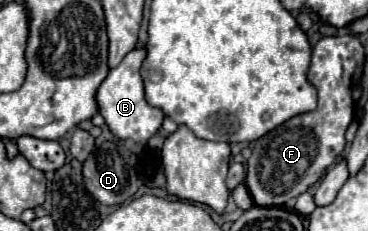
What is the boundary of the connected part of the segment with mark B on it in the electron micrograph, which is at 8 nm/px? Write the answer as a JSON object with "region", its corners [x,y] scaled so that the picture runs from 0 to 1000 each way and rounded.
{"region":[[[391,199],[359,208],[337,260],[326,268],[326,286],[304,294],[299,320],[288,329],[288,346],[272,364],[261,433],[266,433],[266,468],[272,494],[288,519],[288,545],[299,554],[299,571],[321,597],[359,597],[364,615],[397,615],[408,589],[418,589],[429,571],[429,554],[440,545],[446,519],[446,485],[424,459],[408,459],[397,442],[391,416],[391,372],[386,372],[386,329],[380,329],[380,286],[391,268]]]}

